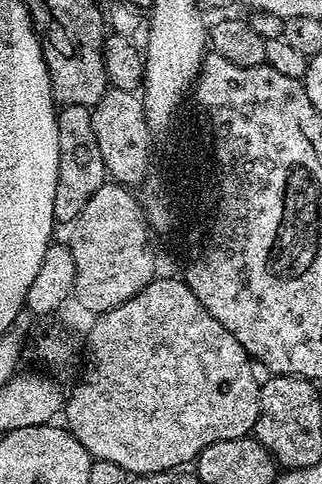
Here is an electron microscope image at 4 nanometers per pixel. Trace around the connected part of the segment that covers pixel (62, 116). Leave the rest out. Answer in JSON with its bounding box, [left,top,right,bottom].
[53,105,107,225]

